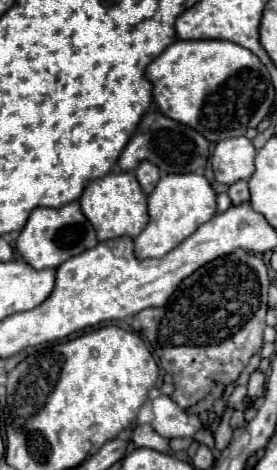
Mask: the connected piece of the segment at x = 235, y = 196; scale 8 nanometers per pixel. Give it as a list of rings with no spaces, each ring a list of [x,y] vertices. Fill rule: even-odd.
[[[240,180],[236,184],[232,184],[228,188],[228,196],[230,196],[230,202],[232,206],[238,206],[238,204],[244,204],[250,200],[250,192],[248,192],[248,182],[246,180]]]

